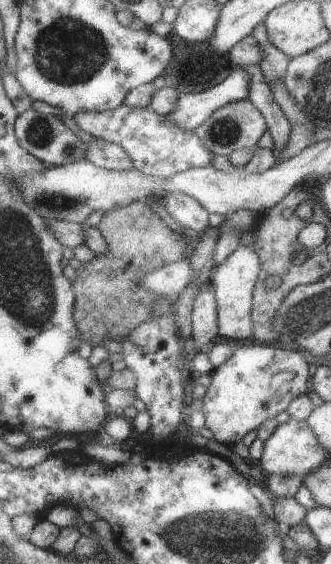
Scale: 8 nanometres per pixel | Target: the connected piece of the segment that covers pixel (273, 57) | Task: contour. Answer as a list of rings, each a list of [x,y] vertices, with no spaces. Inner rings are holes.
[[[265,21],[254,34],[255,38],[258,38],[265,55],[265,60],[261,66],[265,72],[265,76],[270,80],[270,84],[272,81],[286,79],[289,65],[293,59],[286,52],[280,50],[278,46],[274,45],[269,34],[267,22]]]

